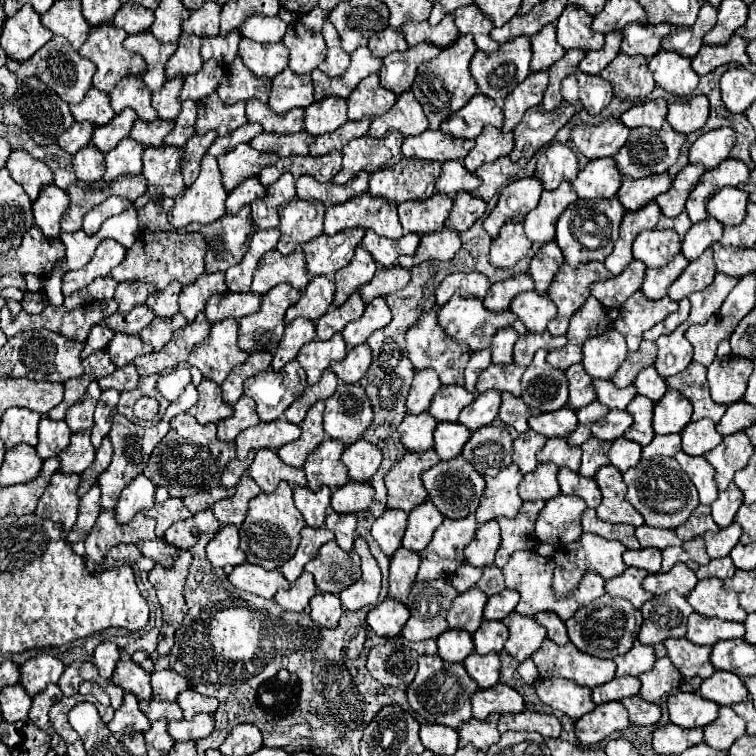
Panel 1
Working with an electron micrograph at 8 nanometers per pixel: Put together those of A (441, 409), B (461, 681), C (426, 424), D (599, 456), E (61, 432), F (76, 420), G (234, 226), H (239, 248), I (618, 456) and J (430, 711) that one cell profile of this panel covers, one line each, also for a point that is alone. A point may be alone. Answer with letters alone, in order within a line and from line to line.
A
B J
C
D
E
F
G H
I

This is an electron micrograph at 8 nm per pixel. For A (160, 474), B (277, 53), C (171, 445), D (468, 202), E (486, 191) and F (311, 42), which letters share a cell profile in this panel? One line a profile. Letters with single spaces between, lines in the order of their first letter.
A C
B
D
E
F

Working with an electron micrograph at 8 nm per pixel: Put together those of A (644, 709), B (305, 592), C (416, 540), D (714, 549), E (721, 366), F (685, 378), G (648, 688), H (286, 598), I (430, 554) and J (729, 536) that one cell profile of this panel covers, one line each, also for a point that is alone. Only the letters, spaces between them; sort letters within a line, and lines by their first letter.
A
B H
C
D J
E
F
G
I

